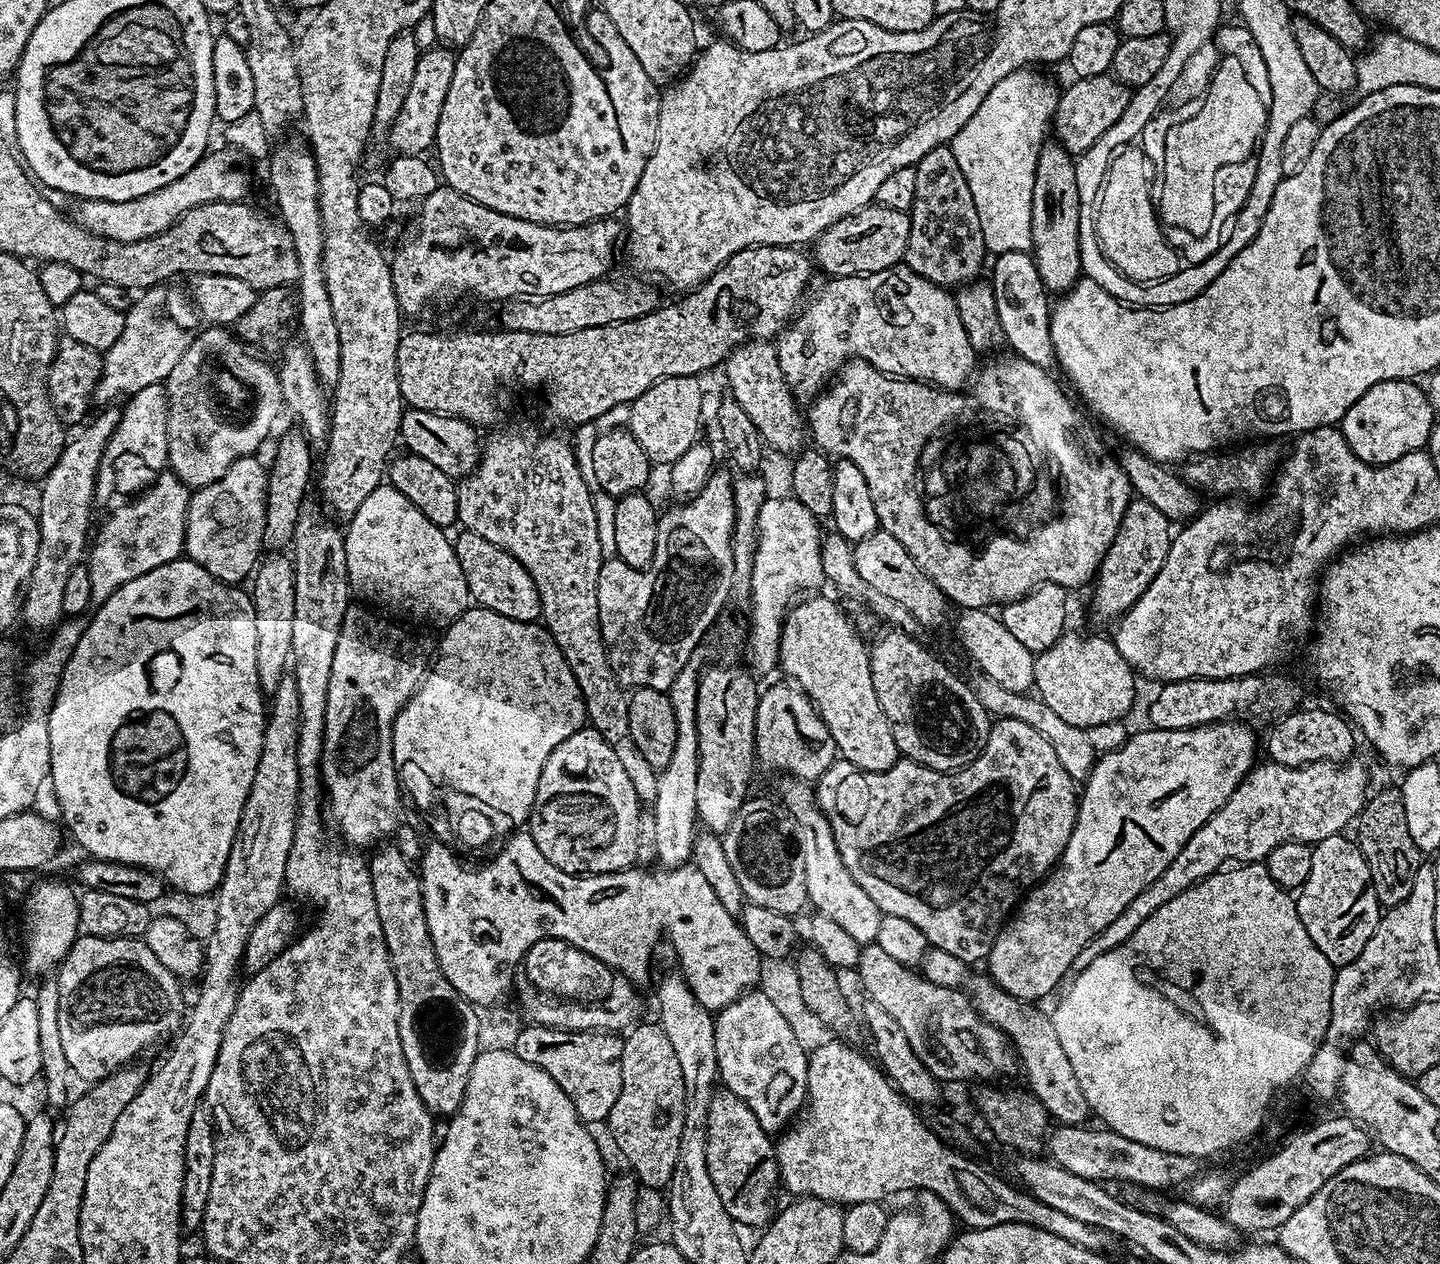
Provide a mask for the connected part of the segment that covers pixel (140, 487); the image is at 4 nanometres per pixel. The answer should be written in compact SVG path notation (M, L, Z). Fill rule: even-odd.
M164 384L154 386L142 386L142 390L127 397L120 413L120 421L110 438L110 442L104 451L104 457L100 463L98 488L101 493L108 492L121 480L128 484L132 494L139 494L156 479L157 475L168 468L168 389Z

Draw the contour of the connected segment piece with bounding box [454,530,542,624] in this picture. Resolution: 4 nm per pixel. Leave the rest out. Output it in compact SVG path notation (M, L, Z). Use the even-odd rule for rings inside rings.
M460 530L460 533L454 536L454 547L458 566L462 566L462 574L466 574L469 597L479 607L489 608L506 618L514 618L527 624L541 619L542 602L538 586L534 586L534 578L530 578L526 566L522 566L518 558L494 546L494 542L486 542L482 534L467 530Z

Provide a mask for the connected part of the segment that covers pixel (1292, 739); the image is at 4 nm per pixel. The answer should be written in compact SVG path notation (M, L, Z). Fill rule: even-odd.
M1324 708L1297 710L1283 716L1271 725L1272 733L1268 736L1267 759L1273 764L1301 768L1314 762L1343 764L1353 759L1356 748L1357 733L1353 725L1339 711L1327 712ZM1353 732L1353 733L1352 733Z

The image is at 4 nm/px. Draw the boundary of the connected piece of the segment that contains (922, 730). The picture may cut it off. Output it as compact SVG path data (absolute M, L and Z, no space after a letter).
M888 630L885 636L871 641L868 657L870 674L874 678L874 694L878 694L878 706L882 706L886 722L890 722L890 730L901 757L936 772L959 772L961 768L974 762L978 754L982 754L988 737L990 717L982 702L974 698L967 683L963 679L959 680L930 649L923 648L920 642L917 637L908 636L899 630Z

